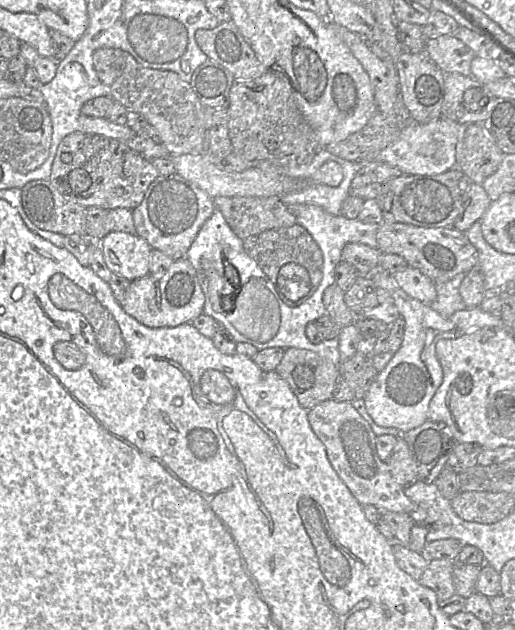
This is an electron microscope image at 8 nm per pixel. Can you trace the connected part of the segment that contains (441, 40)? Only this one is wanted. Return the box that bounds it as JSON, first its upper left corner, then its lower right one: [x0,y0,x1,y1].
[425,35,475,76]

